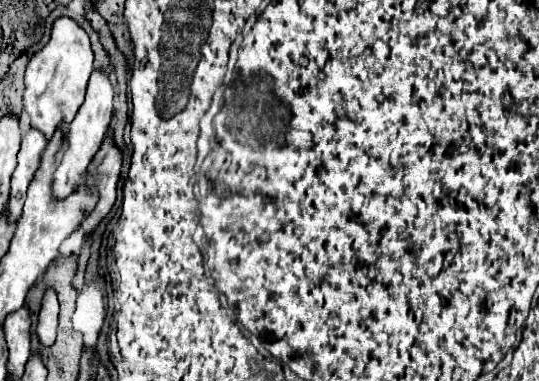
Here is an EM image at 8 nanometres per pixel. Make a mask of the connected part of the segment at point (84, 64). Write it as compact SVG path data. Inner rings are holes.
M68 16L56 18L48 44L42 50L34 52L26 66L28 82L24 90L24 110L30 116L30 124L42 130L46 138L50 138L60 124L64 124L66 130L70 120L74 120L86 94L86 84L92 74L92 62L94 52L86 30Z

